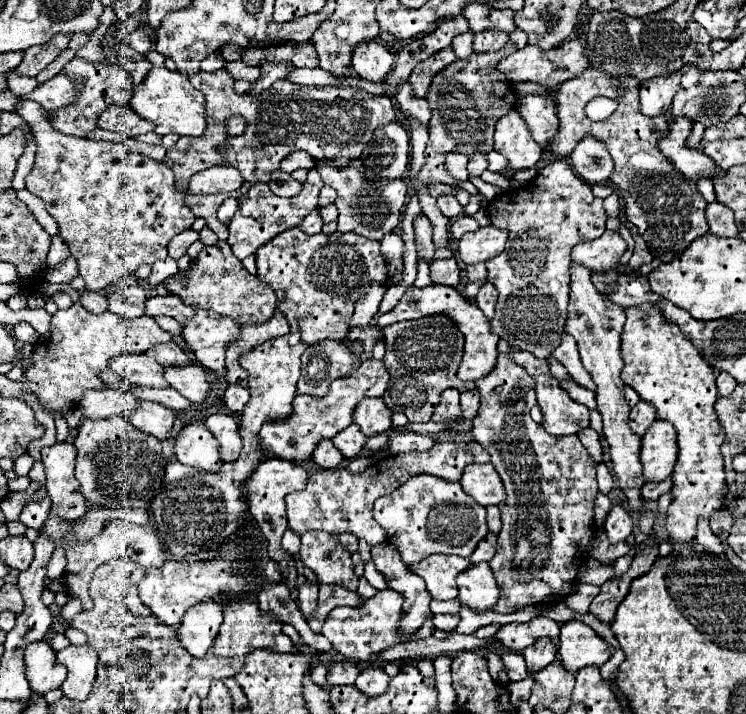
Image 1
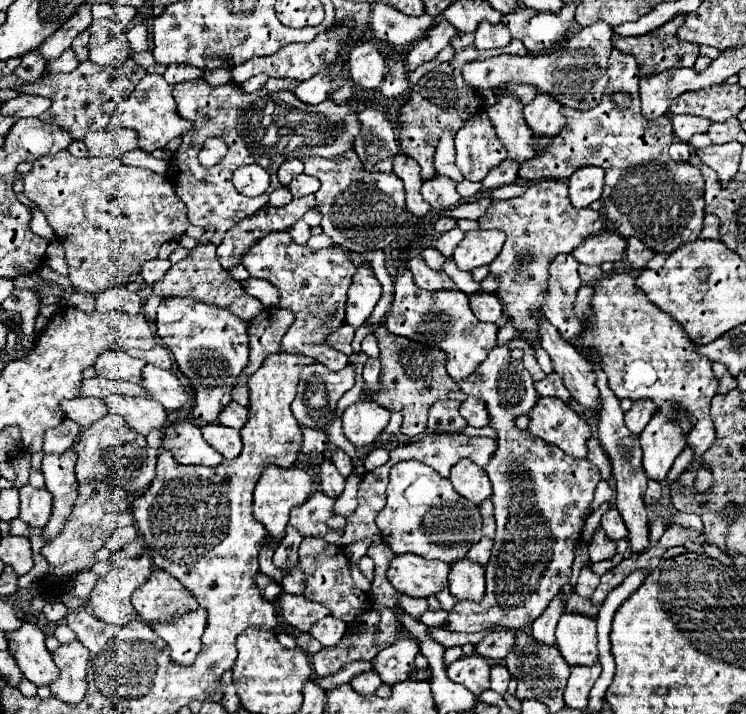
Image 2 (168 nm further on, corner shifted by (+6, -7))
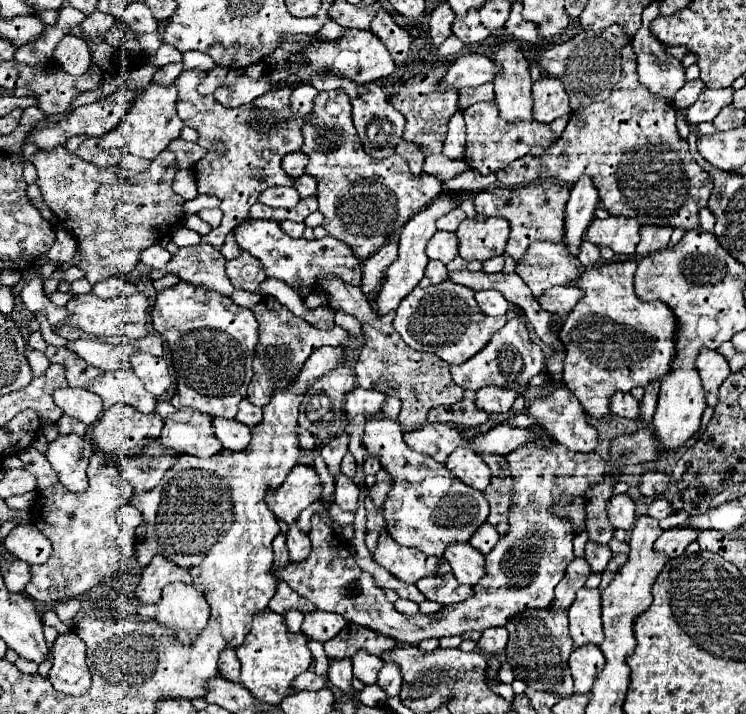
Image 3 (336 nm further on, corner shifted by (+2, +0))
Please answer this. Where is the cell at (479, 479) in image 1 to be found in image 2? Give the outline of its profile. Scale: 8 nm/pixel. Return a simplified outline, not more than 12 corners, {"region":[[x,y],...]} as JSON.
{"region":[[469,459],[451,467],[455,491],[475,505],[491,497],[487,473]]}

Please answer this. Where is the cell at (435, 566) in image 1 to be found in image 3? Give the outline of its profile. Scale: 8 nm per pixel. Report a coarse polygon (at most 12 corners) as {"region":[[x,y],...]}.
{"region":[[387,532],[373,558],[395,578],[417,584],[441,558],[399,546]]}

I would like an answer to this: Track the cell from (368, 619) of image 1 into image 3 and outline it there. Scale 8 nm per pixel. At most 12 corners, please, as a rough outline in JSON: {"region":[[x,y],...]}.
{"region":[[315,610],[305,614],[303,634],[327,642],[343,628],[343,616]]}

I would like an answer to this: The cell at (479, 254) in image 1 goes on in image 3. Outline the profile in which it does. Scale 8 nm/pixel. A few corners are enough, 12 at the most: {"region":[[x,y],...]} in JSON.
{"region":[[465,218],[459,256],[485,262],[505,252],[505,218]]}

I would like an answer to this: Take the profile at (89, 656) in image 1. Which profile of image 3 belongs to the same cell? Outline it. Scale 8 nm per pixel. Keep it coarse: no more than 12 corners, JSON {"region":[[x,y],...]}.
{"region":[[55,640],[49,680],[69,696],[89,690],[85,642]]}

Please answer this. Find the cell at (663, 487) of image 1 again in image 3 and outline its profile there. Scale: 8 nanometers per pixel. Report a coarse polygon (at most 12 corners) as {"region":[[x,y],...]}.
{"region":[[645,472],[639,478],[643,496],[661,496],[667,490],[665,472]]}

